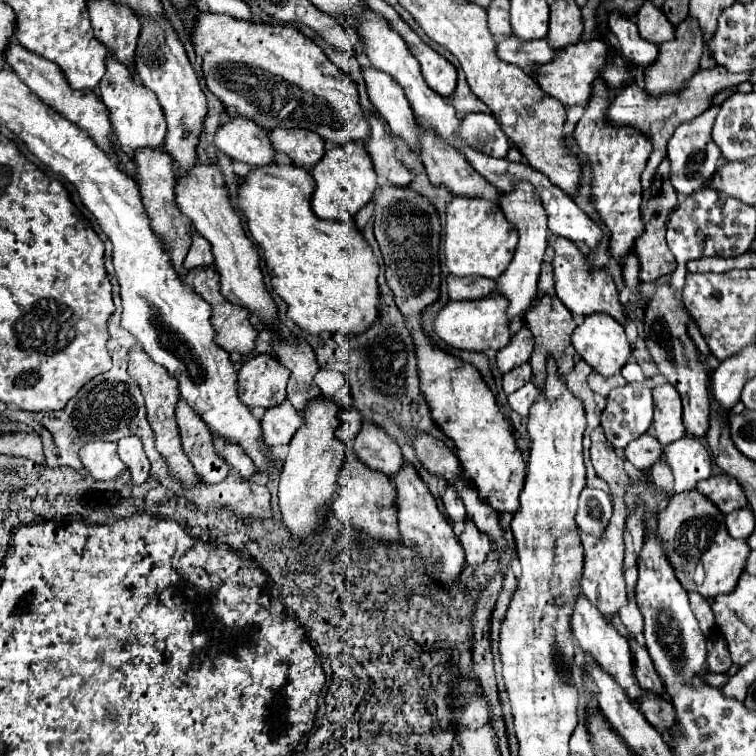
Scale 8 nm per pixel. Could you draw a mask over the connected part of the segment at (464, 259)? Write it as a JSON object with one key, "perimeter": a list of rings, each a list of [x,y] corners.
{"perimeter":[[[454,197],[450,205],[446,207],[444,257],[446,257],[446,267],[450,275],[454,277],[478,277],[480,275],[488,279],[498,279],[514,255],[516,243],[518,243],[518,233],[506,221],[506,217],[502,215],[502,209],[494,207],[494,203],[486,203],[486,199],[456,199]]]}

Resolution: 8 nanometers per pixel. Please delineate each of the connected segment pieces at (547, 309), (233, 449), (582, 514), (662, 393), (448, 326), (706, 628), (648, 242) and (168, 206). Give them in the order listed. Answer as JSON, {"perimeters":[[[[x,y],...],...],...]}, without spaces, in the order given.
{"perimeters":[[[[550,265],[542,267],[542,275],[540,275],[540,281],[538,281],[538,295],[536,295],[530,311],[526,311],[524,321],[526,321],[526,325],[530,327],[530,331],[536,339],[536,347],[534,347],[534,353],[532,353],[532,359],[530,359],[532,383],[538,387],[538,391],[542,391],[544,381],[546,381],[546,361],[548,361],[548,357],[552,357],[556,361],[556,365],[558,365],[556,373],[558,373],[560,379],[564,379],[574,367],[574,361],[572,361],[574,347],[572,347],[572,341],[570,341],[572,331],[574,331],[574,323],[572,323],[570,311],[566,311],[566,307],[562,307],[562,301],[556,297]]],[[[216,439],[216,443],[218,443],[218,447],[222,447],[222,449],[218,449],[218,451],[224,455],[224,459],[226,459],[230,465],[234,465],[244,479],[250,479],[250,477],[254,475],[254,465],[250,463],[250,457],[248,457],[238,445],[226,443],[226,441],[220,441],[220,439]]],[[[584,489],[580,493],[578,511],[576,511],[576,525],[580,531],[590,535],[602,535],[606,523],[612,515],[612,501],[610,495],[602,489]]],[[[666,383],[652,391],[654,397],[654,437],[662,445],[670,445],[672,441],[686,435],[682,425],[682,403],[678,391]]],[[[494,293],[478,301],[450,301],[434,319],[432,331],[446,345],[460,351],[474,351],[474,353],[500,351],[510,341],[506,323],[506,299],[498,299],[498,295]]],[[[688,593],[690,607],[697,618],[700,629],[706,637],[710,637],[715,631],[715,618],[711,605],[698,593]]],[[[664,159],[650,183],[648,189],[642,191],[642,205],[640,205],[640,211],[642,211],[642,219],[644,219],[644,235],[638,237],[634,241],[634,247],[632,247],[632,253],[638,257],[640,261],[640,281],[656,281],[664,275],[672,275],[676,271],[676,259],[674,255],[670,255],[670,249],[666,245],[666,223],[670,219],[670,213],[676,209],[678,205],[678,195],[674,191],[674,187],[670,185],[670,163],[668,159]]],[[[162,147],[158,151],[140,151],[138,155],[134,155],[134,163],[138,163],[138,185],[140,185],[140,193],[142,193],[142,199],[144,199],[146,213],[150,217],[150,227],[162,239],[162,243],[166,245],[166,251],[170,253],[168,257],[170,257],[176,273],[180,277],[184,277],[182,263],[184,263],[186,253],[192,245],[192,223],[190,223],[190,219],[186,219],[186,215],[182,215],[182,211],[176,203],[174,163]]]]}

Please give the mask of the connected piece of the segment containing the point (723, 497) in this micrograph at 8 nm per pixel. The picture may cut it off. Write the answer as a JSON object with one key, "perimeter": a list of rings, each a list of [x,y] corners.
{"perimeter":[[[718,473],[718,475],[710,475],[708,479],[700,481],[696,485],[696,489],[710,497],[712,503],[722,511],[722,513],[732,513],[736,509],[748,507],[748,499],[746,499],[746,491],[742,489],[742,485],[738,483],[736,477],[728,475],[728,473]]]}

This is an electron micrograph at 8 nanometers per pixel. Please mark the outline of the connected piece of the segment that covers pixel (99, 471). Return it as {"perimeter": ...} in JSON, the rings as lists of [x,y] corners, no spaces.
{"perimeter":[[[94,441],[80,449],[80,461],[94,479],[116,479],[126,465],[116,453],[116,443]]]}

